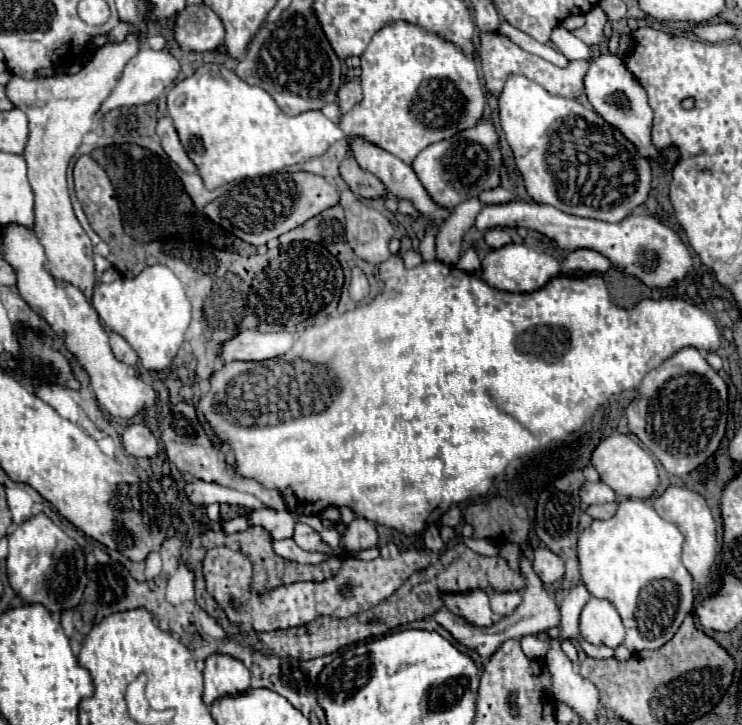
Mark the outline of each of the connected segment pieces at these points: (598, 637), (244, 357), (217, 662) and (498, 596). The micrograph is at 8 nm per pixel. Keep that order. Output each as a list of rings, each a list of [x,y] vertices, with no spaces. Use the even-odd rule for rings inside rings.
[[[591,597],[581,611],[579,631],[585,641],[593,645],[607,645],[611,649],[619,647],[625,639],[625,629],[615,607],[609,601],[595,597]]]
[[[239,331],[221,345],[219,357],[223,361],[265,361],[285,355],[293,345],[289,333],[259,333]]]
[[[211,655],[205,661],[203,677],[205,677],[205,691],[203,691],[205,705],[211,705],[215,699],[227,695],[241,695],[249,691],[249,677],[251,677],[249,671],[241,661],[231,659],[227,655]]]
[[[515,591],[515,593],[493,593],[491,595],[491,609],[499,617],[507,617],[509,613],[513,613],[519,603],[521,603],[519,591]]]

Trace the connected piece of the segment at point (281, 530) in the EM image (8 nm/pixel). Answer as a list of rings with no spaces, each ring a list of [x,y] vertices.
[[[251,509],[245,513],[245,519],[249,521],[249,525],[261,525],[265,527],[275,541],[281,539],[289,539],[293,535],[293,519],[289,515],[289,511],[277,511],[277,509]]]

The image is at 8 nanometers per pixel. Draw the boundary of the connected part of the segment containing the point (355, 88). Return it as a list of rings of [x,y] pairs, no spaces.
[[[357,79],[341,85],[341,89],[339,89],[339,93],[337,93],[337,101],[339,101],[339,109],[341,109],[343,115],[345,115],[359,99],[361,99],[361,85],[359,85]]]

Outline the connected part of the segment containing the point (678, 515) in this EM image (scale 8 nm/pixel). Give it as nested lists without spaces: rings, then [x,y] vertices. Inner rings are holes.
[[[671,485],[653,501],[653,509],[659,513],[661,519],[665,519],[665,521],[677,525],[677,529],[681,529],[681,533],[685,537],[683,565],[693,575],[695,583],[707,585],[709,583],[709,573],[715,567],[717,537],[715,537],[715,521],[713,521],[713,515],[709,511],[705,499],[697,491],[693,491],[685,485]]]

